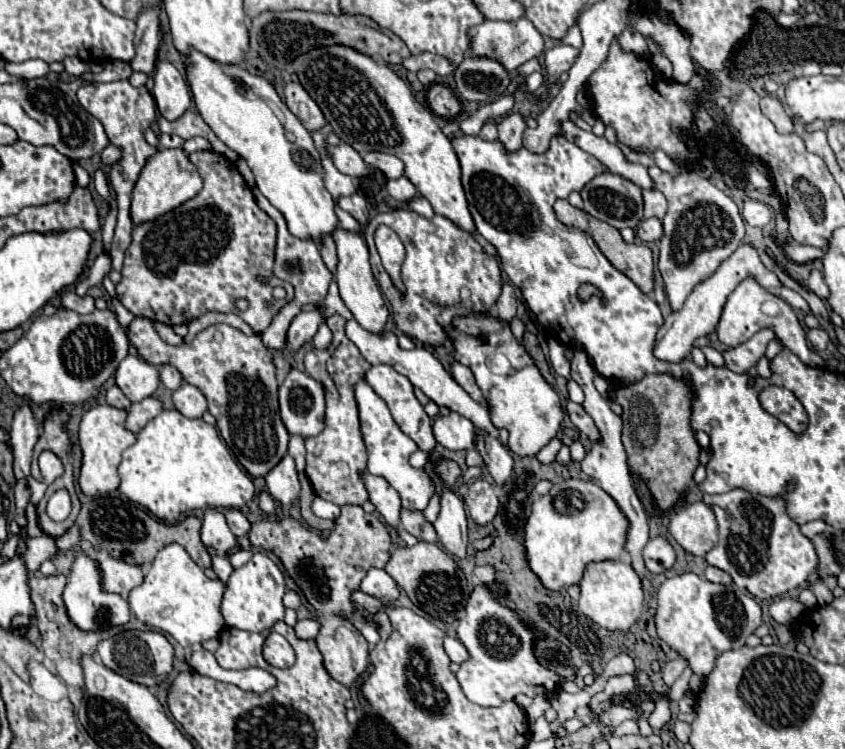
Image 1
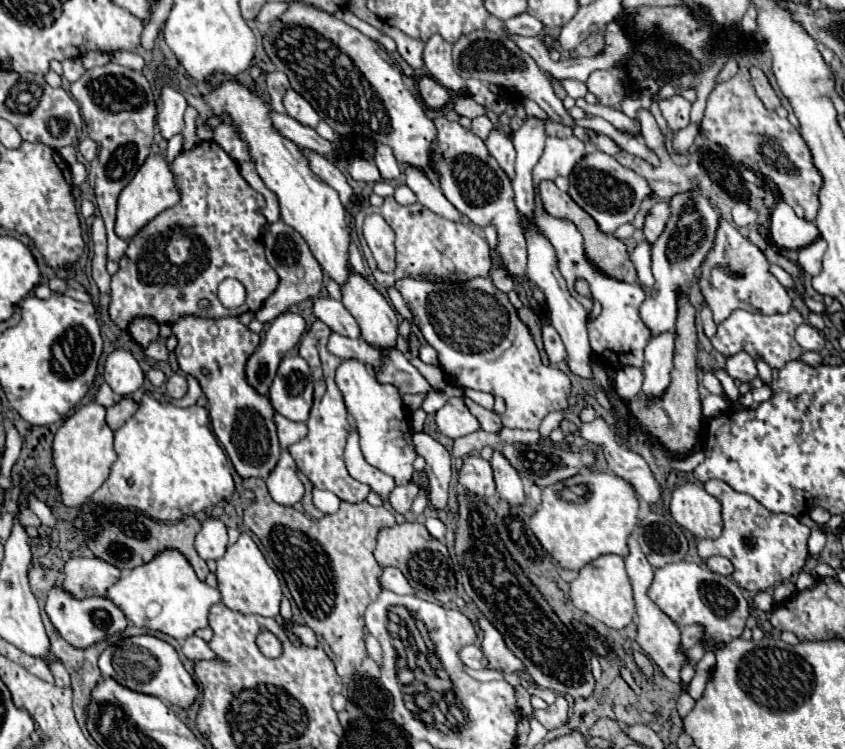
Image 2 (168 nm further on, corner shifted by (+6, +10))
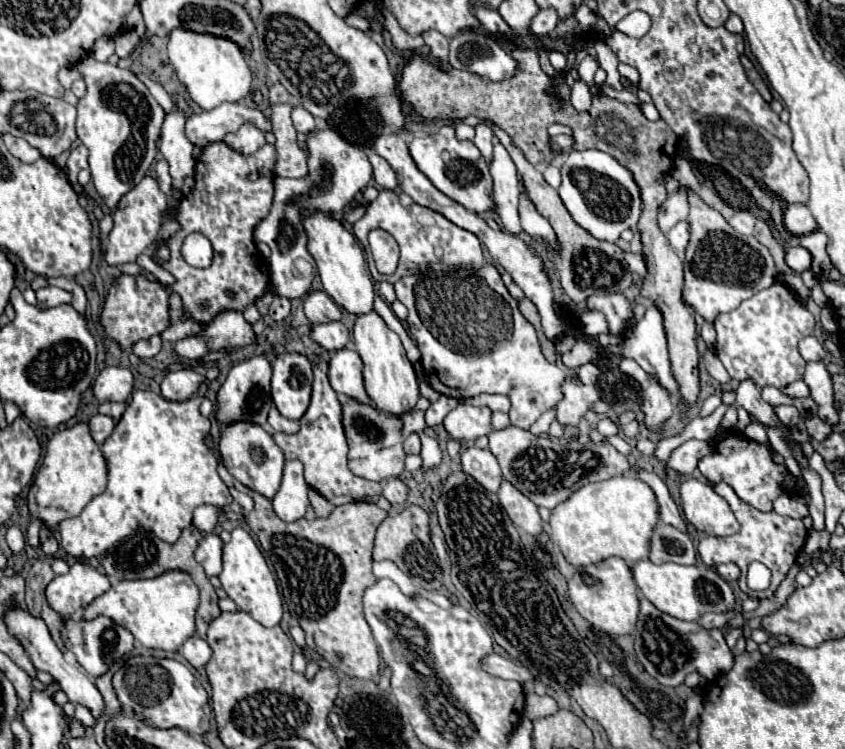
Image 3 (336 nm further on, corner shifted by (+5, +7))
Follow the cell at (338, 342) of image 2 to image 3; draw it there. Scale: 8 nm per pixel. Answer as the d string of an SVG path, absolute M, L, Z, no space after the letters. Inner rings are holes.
M323 323L323 325L313 325L313 339L325 347L329 353L337 349L345 349L349 345L349 329L343 323Z

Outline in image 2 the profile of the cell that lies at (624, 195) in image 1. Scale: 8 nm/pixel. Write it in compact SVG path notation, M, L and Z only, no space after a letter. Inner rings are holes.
M594 150L594 152L588 152L572 170L570 174L570 188L568 188L568 194L570 198L586 212L592 216L592 220L598 224L598 228L612 236L614 230L626 222L632 222L636 212L640 210L640 204L642 200L650 194L650 186L648 182L632 172L630 168L622 166L616 158L600 152L600 150Z

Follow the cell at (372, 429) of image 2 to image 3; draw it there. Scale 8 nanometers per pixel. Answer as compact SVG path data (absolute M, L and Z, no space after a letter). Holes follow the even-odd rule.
M353 349L335 351L329 361L329 381L337 393L353 397L355 401L361 401L365 405L373 405L373 401L369 401L369 395L363 387L361 369L363 363L357 351Z

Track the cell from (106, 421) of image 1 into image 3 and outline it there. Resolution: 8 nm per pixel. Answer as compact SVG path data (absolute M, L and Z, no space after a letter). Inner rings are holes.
M75 423L63 431L57 431L47 443L45 459L35 475L35 483L29 491L29 511L43 519L51 529L57 529L59 521L77 517L83 507L107 485L107 461L101 453L101 443L93 441L87 423Z

